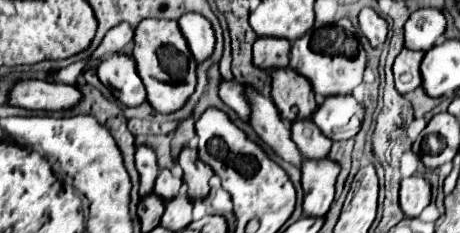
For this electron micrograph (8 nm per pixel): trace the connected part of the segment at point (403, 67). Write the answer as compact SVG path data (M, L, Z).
M402 49L402 53L396 57L394 79L396 79L396 89L402 95L422 85L422 75L420 75L422 57L424 57L424 51L412 51L412 49Z

